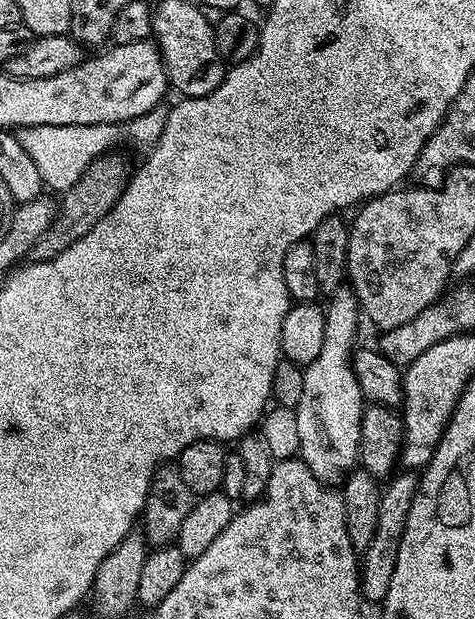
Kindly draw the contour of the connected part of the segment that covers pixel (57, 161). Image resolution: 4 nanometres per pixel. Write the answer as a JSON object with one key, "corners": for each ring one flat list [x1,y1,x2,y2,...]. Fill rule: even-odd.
{"corners":[[158,105,154,110,144,112,144,116,136,116,125,125,112,124,72,124,71,126,24,126,17,131,20,148,32,156,42,177,43,187,50,186,57,192,65,192,73,188,80,176,103,154,111,153,121,140,122,134,134,146,153,147,158,137,164,132,167,107]]}

